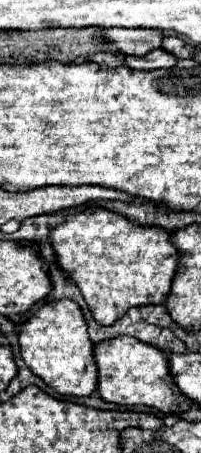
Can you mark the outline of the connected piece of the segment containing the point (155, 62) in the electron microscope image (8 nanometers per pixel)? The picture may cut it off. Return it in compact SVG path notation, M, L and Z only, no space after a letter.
M154 49L152 53L148 53L144 57L126 57L126 61L124 61L124 65L128 65L130 69L144 69L144 71L170 69L176 63L178 63L178 59L164 49Z

